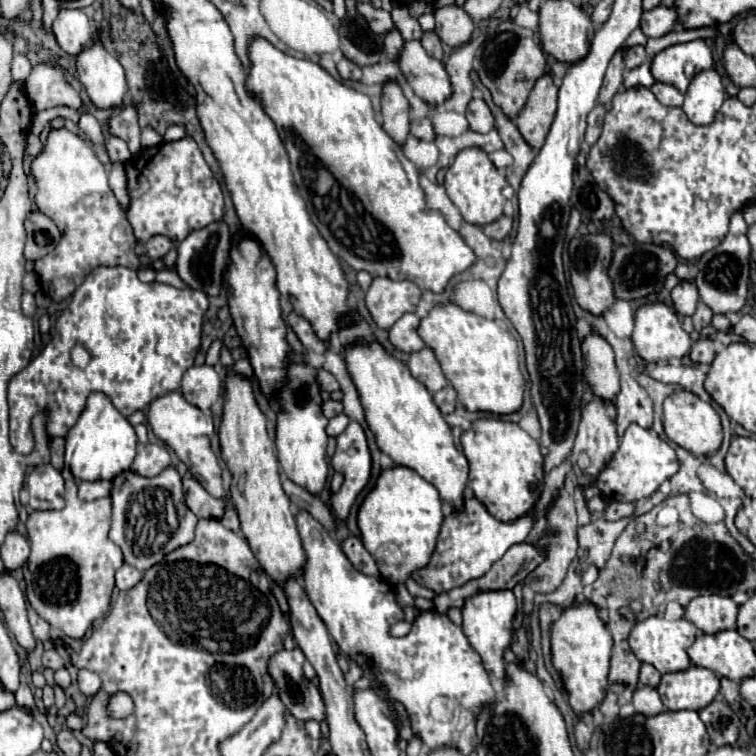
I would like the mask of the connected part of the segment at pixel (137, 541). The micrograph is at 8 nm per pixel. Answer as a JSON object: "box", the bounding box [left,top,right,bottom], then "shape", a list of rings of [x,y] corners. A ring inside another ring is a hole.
{"box":[109,468,199,570],"shape":[[[167,468],[165,472],[161,472],[161,476],[155,478],[137,476],[135,472],[123,472],[117,478],[113,478],[111,500],[113,500],[113,518],[109,538],[123,550],[125,564],[135,566],[137,570],[149,570],[153,564],[161,562],[169,552],[189,544],[195,538],[195,526],[199,518],[193,516],[185,504],[181,476],[177,474],[175,468]],[[167,508],[175,508],[177,522],[169,520]]]}

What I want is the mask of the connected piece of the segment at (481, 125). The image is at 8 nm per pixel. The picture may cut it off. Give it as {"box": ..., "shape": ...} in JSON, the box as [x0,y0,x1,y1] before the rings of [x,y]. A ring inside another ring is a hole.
{"box":[467,100,495,132],"shape":[[[471,100],[469,108],[467,108],[467,120],[473,132],[489,132],[493,130],[495,118],[489,110],[489,106],[485,104],[485,100]]]}

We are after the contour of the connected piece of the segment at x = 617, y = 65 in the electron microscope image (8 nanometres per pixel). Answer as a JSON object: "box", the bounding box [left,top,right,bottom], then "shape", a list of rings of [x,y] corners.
{"box":[599,48,627,106],"shape":[[[619,48],[613,56],[613,60],[609,62],[609,68],[607,68],[607,74],[605,74],[605,80],[603,80],[603,86],[601,86],[601,92],[599,92],[599,102],[609,106],[613,96],[617,94],[621,82],[623,82],[623,58],[625,58],[625,50],[627,48]]]}

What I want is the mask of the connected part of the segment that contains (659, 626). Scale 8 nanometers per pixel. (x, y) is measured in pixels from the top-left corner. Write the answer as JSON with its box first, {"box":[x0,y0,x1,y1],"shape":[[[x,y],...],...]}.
{"box":[629,616,697,674],"shape":[[[649,616],[635,624],[635,628],[631,630],[631,636],[629,636],[629,644],[641,662],[655,666],[661,674],[681,672],[681,670],[689,668],[689,664],[691,664],[689,656],[687,656],[687,648],[695,642],[695,634],[697,634],[695,624],[685,618],[671,622],[671,620],[665,620],[663,616]]]}

